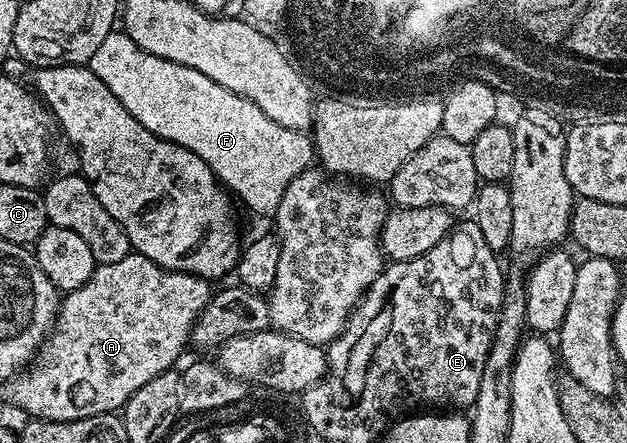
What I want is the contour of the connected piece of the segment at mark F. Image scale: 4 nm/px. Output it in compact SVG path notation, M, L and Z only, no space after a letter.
M123 29L111 31L109 37L105 37L105 41L101 41L101 46L98 47L97 53L93 53L89 66L93 73L97 73L97 77L101 77L101 81L105 81L105 85L109 85L109 93L113 93L113 97L117 97L117 101L121 101L121 105L125 105L125 109L129 109L129 113L133 113L133 117L137 117L137 121L141 121L141 125L145 125L145 129L149 129L149 133L153 133L165 141L173 141L177 145L197 153L197 157L201 157L201 161L205 161L205 165L209 165L209 169L213 169L213 173L219 179L219 182L227 188L228 192L238 202L240 199L255 215L274 216L277 205L281 205L281 197L285 197L285 191L289 189L289 183L303 171L308 170L316 158L313 139L308 132L287 129L285 125L279 125L277 121L267 117L252 100L230 92L226 87L211 81L209 77L205 77L204 73L199 73L197 70L187 68L185 65L175 64L173 61L166 60L163 57L157 57L152 55L152 53L142 51Z

